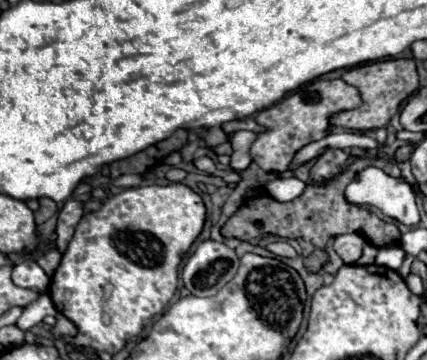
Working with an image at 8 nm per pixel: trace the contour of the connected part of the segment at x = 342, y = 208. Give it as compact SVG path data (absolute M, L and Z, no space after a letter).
M356 159L350 165L350 169L340 175L340 179L336 179L336 181L324 185L324 187L308 185L306 191L292 203L278 203L278 201L274 201L268 195L258 195L254 199L248 199L232 215L232 219L224 225L222 235L224 237L236 237L240 241L250 241L250 239L260 237L260 235L276 235L276 237L282 237L282 239L304 239L304 241L310 241L316 247L316 251L308 259L304 259L304 263L306 263L306 267L310 271L318 271L328 261L328 255L326 255L324 247L326 247L326 241L330 237L336 237L336 235L362 231L362 235L370 243L374 243L376 247L382 247L382 245L388 245L388 243L396 243L398 237L400 237L400 231L398 231L398 227L394 223L384 223L382 219L378 219L368 209L350 205L344 199L344 189L352 181L352 175L358 175L358 171L366 169L368 165L372 165L370 159Z

